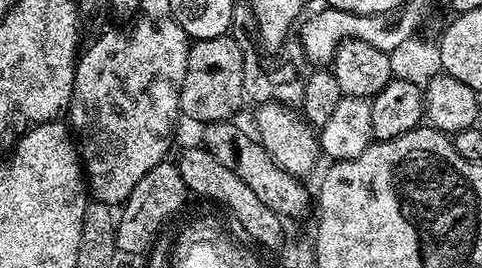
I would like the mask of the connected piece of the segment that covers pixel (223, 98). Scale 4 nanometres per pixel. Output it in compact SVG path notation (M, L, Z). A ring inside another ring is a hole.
M232 35L192 41L188 46L186 71L180 87L180 111L185 118L207 123L209 121L227 121L235 118L236 108L244 97L244 49L232 38Z

